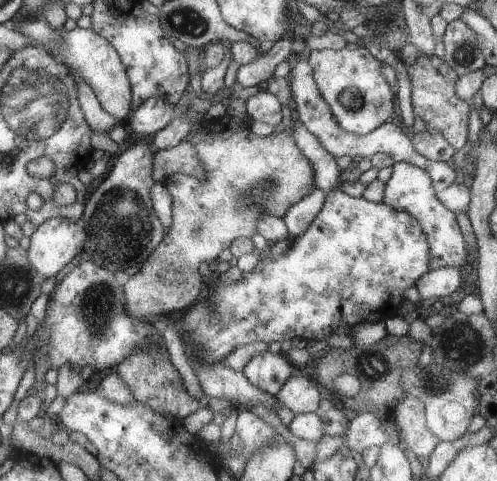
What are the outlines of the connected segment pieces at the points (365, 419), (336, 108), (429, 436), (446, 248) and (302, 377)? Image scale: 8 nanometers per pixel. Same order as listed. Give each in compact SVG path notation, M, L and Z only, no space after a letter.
M358 413L349 422L347 431L347 446L359 457L361 450L373 446L382 447L391 442L384 432L380 419L372 413Z
M344 47L338 50L313 50L308 62L313 68L319 93L325 98L332 114L344 130L365 135L391 119L395 99L380 73L382 62L368 49L357 47L349 50Z
M408 395L395 406L391 417L400 426L407 447L425 461L438 446L439 440L428 428L424 402Z
M396 163L393 166L393 173L385 185L383 201L396 210L405 210L423 226L431 252L431 270L443 266L461 269L464 264L470 262L457 216L440 202L433 187L433 180L423 168L410 163Z
M306 372L292 375L282 385L276 398L282 406L290 408L295 415L316 413L321 401L318 388L308 380Z

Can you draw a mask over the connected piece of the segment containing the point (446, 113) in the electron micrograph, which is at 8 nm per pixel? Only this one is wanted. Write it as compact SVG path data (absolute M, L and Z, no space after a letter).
M432 54L421 55L414 64L405 64L411 82L413 113L424 120L431 133L440 131L443 137L455 148L462 148L468 140L468 118L470 105L456 94L459 74L444 60Z

